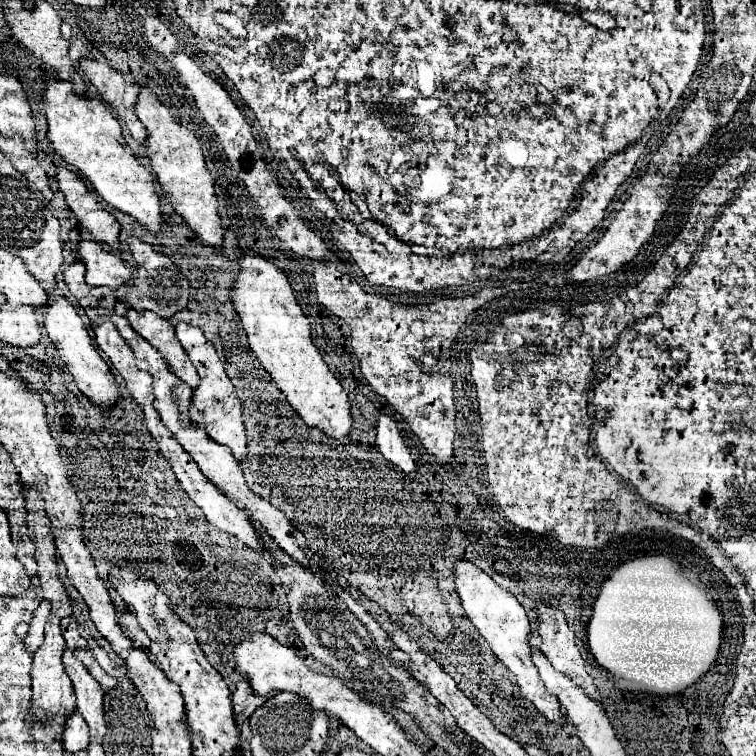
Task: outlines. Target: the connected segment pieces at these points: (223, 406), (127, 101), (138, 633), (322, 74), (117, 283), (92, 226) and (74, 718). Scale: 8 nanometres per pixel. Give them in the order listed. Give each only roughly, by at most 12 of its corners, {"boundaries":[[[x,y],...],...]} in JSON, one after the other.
{"boundaries":[[[199,327],[177,337],[201,385],[189,417],[205,433],[247,457],[241,399],[215,347]],[[91,59],[81,71],[105,103],[143,143],[133,77]],[[125,613],[121,623],[131,639],[139,641],[143,649],[149,647],[149,637],[137,625],[135,615]],[[319,69],[315,81],[329,85],[339,79],[339,69]],[[95,241],[79,243],[91,287],[119,289],[133,267]],[[67,167],[57,181],[69,209],[95,241],[119,249],[121,225]],[[79,711],[67,719],[63,745],[69,753],[89,745],[87,723]]]}

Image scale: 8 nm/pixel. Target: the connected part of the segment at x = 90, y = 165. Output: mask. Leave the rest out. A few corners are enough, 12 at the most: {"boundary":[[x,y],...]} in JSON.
{"boundary":[[69,81],[45,87],[47,137],[107,203],[161,231],[153,177],[119,121]]}

